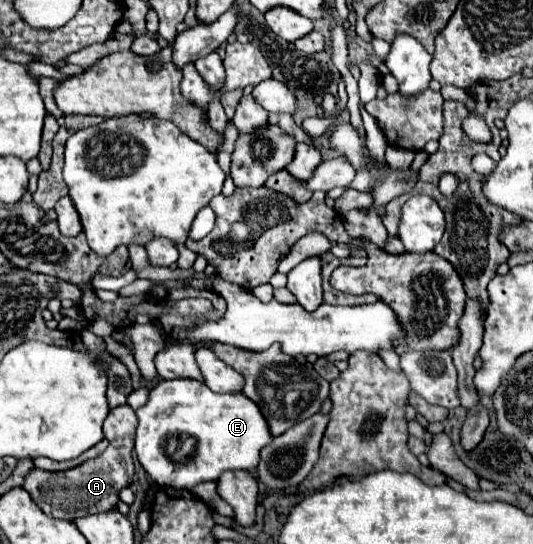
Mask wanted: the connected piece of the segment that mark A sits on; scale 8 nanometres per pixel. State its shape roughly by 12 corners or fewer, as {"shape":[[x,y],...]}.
{"shape":[[136,413],[104,423],[106,451],[68,471],[26,475],[48,515],[74,521],[116,509],[134,477]]}

